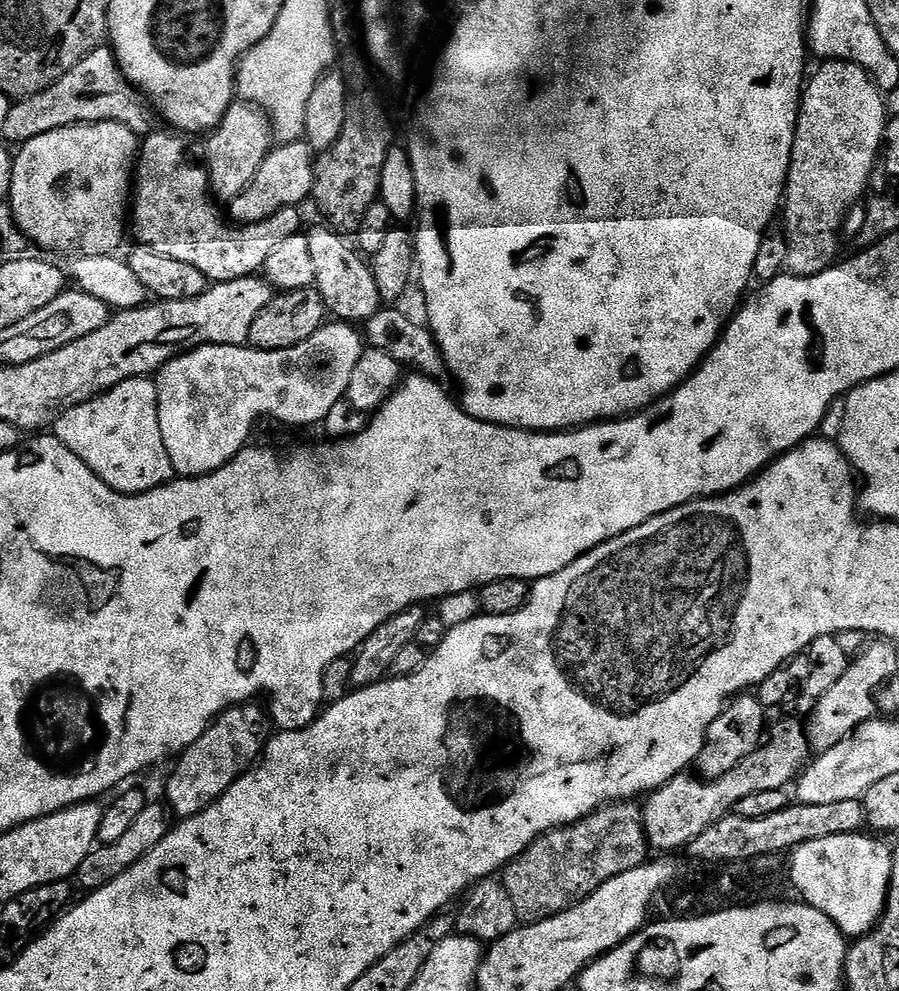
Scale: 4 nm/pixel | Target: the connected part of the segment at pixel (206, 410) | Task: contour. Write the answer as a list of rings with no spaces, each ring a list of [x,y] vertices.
[[[328,322],[320,328],[306,342],[298,342],[298,346],[286,350],[262,350],[251,346],[239,344],[207,344],[196,348],[192,352],[186,352],[183,356],[174,358],[168,365],[161,368],[155,377],[154,383],[158,394],[158,426],[162,426],[162,442],[166,442],[166,454],[170,454],[173,473],[180,478],[191,478],[193,476],[208,476],[214,470],[226,466],[243,448],[249,443],[252,431],[256,428],[259,420],[277,420],[280,424],[293,424],[296,428],[304,428],[307,424],[323,425],[326,414],[330,414],[331,408],[348,395],[350,378],[354,374],[354,365],[358,358],[362,358],[366,340],[353,325],[347,322]]]

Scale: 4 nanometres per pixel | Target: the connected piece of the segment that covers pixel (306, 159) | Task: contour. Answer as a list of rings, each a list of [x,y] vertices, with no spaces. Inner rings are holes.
[[[277,143],[262,162],[262,166],[258,166],[254,182],[250,182],[250,186],[241,196],[232,200],[231,219],[240,226],[257,224],[269,220],[274,214],[278,214],[278,210],[303,205],[303,200],[307,201],[312,194],[313,163],[314,153],[307,143]]]

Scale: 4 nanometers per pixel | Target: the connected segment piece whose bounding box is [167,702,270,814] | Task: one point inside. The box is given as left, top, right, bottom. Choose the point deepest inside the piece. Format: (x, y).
(234, 741)

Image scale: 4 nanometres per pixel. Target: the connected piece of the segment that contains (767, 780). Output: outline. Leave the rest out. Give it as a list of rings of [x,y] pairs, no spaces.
[[[787,719],[773,728],[771,725],[770,735],[760,748],[719,780],[681,774],[651,793],[642,804],[649,845],[655,851],[657,848],[660,854],[672,854],[668,852],[676,852],[679,848],[680,851],[687,849],[688,844],[694,842],[698,834],[710,830],[714,822],[733,815],[742,798],[750,798],[750,794],[763,794],[766,790],[787,789],[804,772],[810,760],[805,725],[799,719]]]

